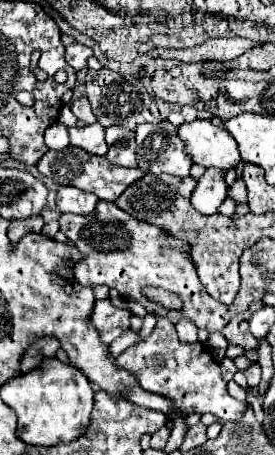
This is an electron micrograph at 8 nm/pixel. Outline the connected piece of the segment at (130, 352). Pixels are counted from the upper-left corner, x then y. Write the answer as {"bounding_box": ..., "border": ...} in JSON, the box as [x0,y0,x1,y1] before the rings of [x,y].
{"bounding_box":[117,318,247,422],"border":[[[161,318],[149,338],[143,342],[129,346],[125,352],[117,356],[117,364],[121,368],[133,370],[139,376],[139,384],[143,390],[167,396],[181,408],[185,414],[191,412],[211,412],[219,418],[219,422],[235,422],[247,410],[247,402],[237,402],[227,392],[227,382],[221,378],[219,362],[207,352],[209,348],[201,342],[197,344],[183,344],[175,334],[175,326]]]}

